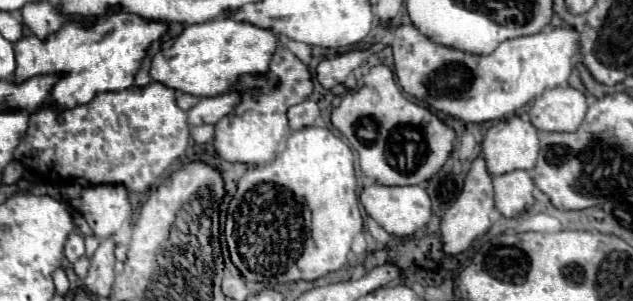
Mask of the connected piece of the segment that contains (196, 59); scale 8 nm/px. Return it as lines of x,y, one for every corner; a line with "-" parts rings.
215,18
203,24
185,26
171,48
163,48
153,56
149,74
155,82
195,98
219,96
231,90
235,78
241,74
267,72
275,44
277,36
271,30
261,30
231,18

